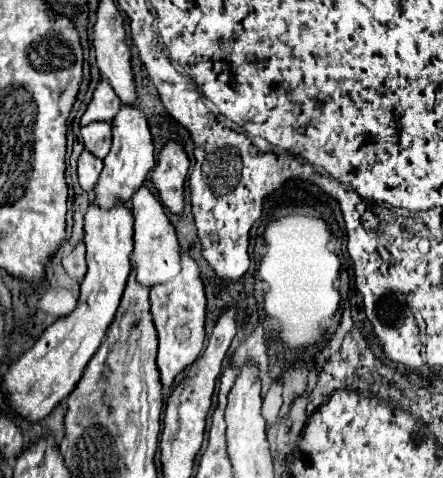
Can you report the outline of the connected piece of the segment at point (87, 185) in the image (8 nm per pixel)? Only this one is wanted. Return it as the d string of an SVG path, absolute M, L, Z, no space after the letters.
M82 152L78 158L78 182L82 186L82 190L90 192L94 188L94 184L98 182L98 176L102 172L102 160L98 160L96 156L90 156L90 152Z

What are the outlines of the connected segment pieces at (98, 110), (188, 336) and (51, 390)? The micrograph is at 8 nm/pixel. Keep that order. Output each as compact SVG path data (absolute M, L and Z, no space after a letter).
M102 80L92 96L92 102L90 102L86 114L82 116L82 126L88 126L92 122L112 122L114 116L118 114L118 110L120 110L118 96L110 88L110 84L106 80Z
M182 252L182 270L176 278L166 284L156 284L150 290L152 318L158 330L158 358L156 366L160 372L160 382L164 388L172 386L174 378L190 366L202 352L204 346L204 316L206 316L206 296L200 280L200 270L190 254Z
M90 204L86 218L84 218L84 232L86 232L84 242L88 248L88 254L86 254L88 272L84 276L84 282L80 284L80 298L78 298L76 308L68 316L64 316L64 318L56 320L52 326L48 326L44 330L44 334L34 342L34 346L28 352L24 352L22 358L12 362L8 372L4 374L2 388L8 394L8 400L10 400L18 418L22 418L26 422L38 422L44 416L48 416L62 400L68 398L68 394L78 384L86 364L96 354L98 346L102 344L102 338L104 338L104 334L106 334L106 330L116 314L116 308L118 308L122 292L124 292L126 278L130 274L132 224L134 224L134 216L128 208L112 208L110 212L102 212L102 208L94 208L94 204Z

